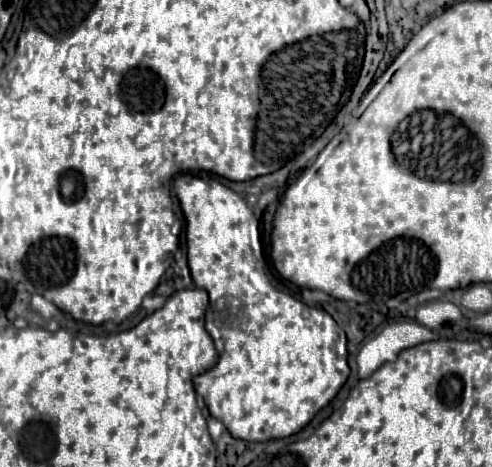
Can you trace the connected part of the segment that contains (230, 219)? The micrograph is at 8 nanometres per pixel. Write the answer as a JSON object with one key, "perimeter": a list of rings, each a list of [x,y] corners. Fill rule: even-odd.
{"perimeter":[[[195,174],[177,176],[173,188],[187,222],[185,232],[190,274],[197,288],[207,290],[211,302],[205,326],[213,338],[223,340],[219,362],[205,374],[193,378],[197,394],[203,396],[211,416],[221,420],[233,438],[267,442],[297,434],[337,396],[341,388],[341,372],[343,384],[349,376],[345,332],[323,308],[308,306],[288,291],[273,286],[262,251],[259,221],[239,194],[217,180],[199,178]]]}

